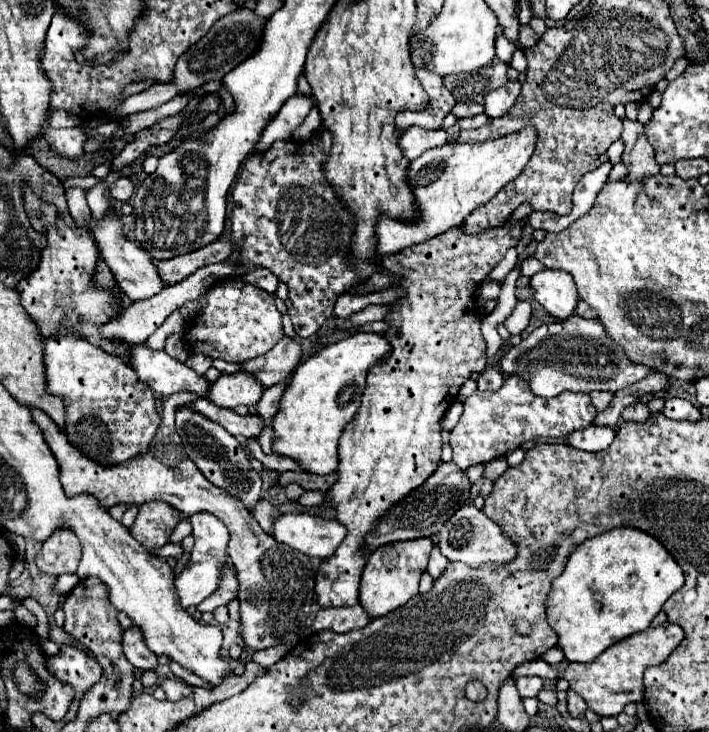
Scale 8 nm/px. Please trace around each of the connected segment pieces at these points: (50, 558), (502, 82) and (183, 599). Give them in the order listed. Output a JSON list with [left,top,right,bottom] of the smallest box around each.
[[36,530,80,576],[444,58,510,104],[174,512,228,608]]

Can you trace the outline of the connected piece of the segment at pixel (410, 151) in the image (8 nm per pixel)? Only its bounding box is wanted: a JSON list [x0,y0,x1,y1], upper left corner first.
[398,128,448,160]

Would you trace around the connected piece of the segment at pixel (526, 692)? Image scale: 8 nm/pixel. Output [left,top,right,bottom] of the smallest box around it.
[516,676,542,698]

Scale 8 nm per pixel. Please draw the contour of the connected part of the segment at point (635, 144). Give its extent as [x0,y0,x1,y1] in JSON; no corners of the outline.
[620,118,660,182]

